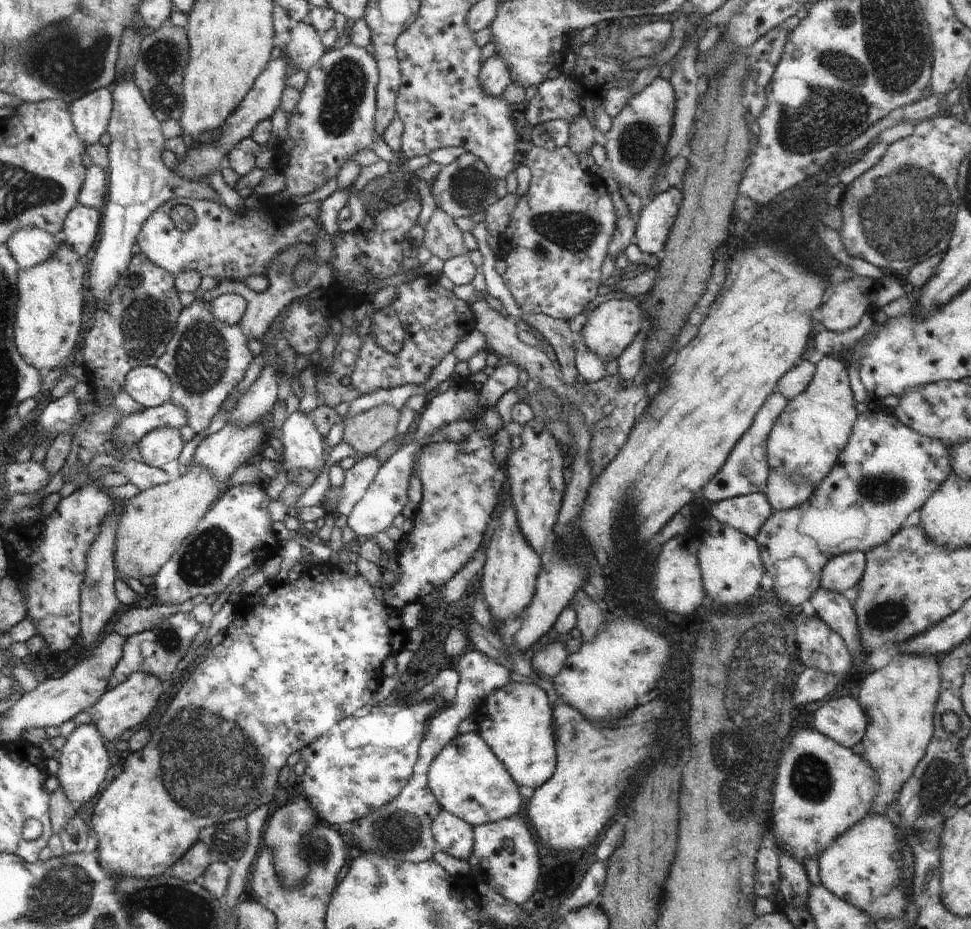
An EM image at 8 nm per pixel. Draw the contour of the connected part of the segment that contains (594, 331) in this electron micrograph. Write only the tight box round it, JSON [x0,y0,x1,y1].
[582,299,644,362]

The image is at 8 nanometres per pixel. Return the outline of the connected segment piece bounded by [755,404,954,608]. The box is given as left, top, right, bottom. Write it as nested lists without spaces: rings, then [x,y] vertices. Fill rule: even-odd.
[[[880,405],[858,413],[846,448],[842,448],[830,474],[812,488],[812,494],[801,507],[773,511],[755,538],[761,560],[774,581],[773,598],[788,602],[793,608],[805,608],[816,586],[820,585],[821,572],[827,563],[823,550],[867,553],[886,544],[901,529],[902,522],[912,512],[920,510],[940,484],[954,474],[948,454],[950,445],[908,428],[895,415],[884,413]],[[794,556],[804,562],[812,576],[808,587],[788,582],[777,584],[776,562]]]

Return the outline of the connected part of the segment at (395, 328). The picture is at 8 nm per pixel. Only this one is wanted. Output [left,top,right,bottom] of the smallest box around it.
[371,308,406,354]

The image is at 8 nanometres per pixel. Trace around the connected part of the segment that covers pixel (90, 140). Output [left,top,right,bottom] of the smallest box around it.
[69,87,112,144]

